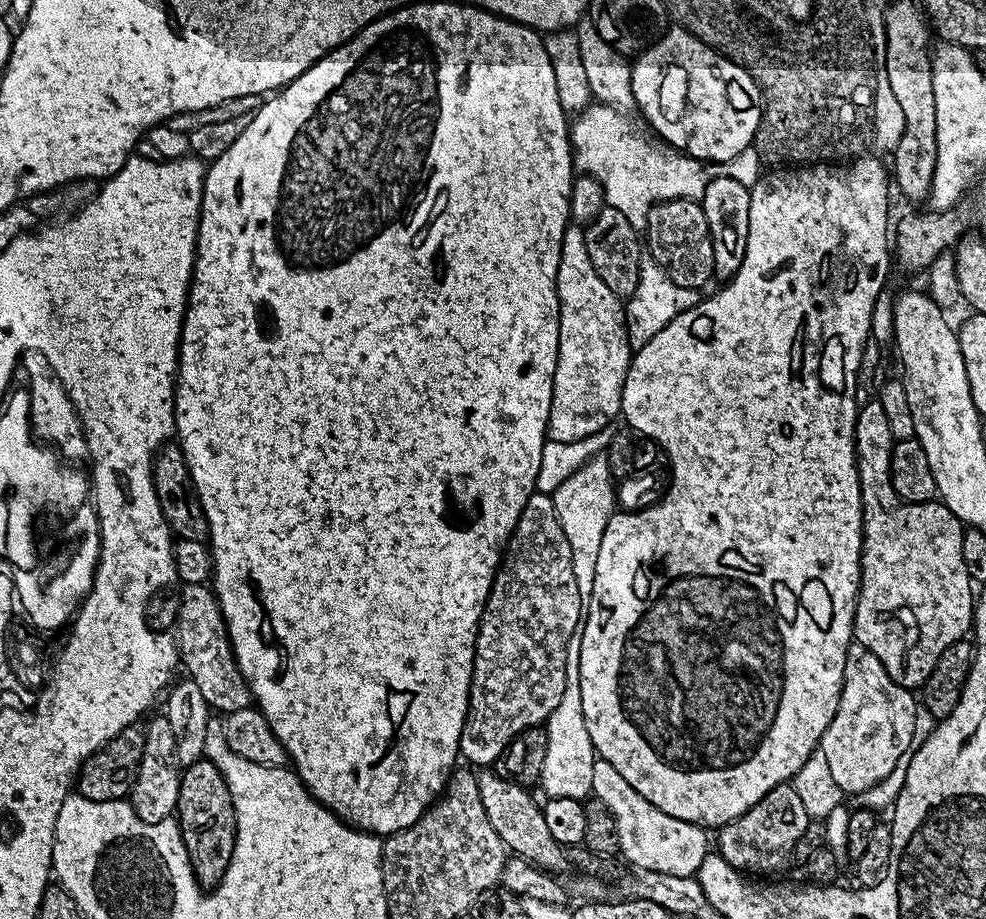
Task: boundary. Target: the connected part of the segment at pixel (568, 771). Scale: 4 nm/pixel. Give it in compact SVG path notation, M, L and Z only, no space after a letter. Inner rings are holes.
M570 658L566 662L566 694L562 702L554 706L554 714L546 721L548 745L546 746L546 766L542 766L539 787L544 788L544 796L575 796L584 798L592 791L594 762L597 760L596 749L590 742L586 730L586 718L582 714L582 694L580 693L580 662Z

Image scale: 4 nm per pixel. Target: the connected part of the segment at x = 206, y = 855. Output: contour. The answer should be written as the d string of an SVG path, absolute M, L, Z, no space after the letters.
M202 758L183 769L174 816L180 826L189 867L200 872L205 884L212 884L224 871L229 854L234 854L236 811L224 775L210 758Z

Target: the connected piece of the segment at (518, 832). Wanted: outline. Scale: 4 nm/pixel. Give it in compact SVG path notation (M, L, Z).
M480 770L476 772L478 794L482 794L482 806L486 809L486 818L490 818L490 826L502 838L509 853L529 860L537 868L545 872L560 874L569 867L564 853L565 845L554 842L550 838L550 830L546 830L546 818L543 807L531 796L529 789L522 784L515 784L502 779L495 770Z

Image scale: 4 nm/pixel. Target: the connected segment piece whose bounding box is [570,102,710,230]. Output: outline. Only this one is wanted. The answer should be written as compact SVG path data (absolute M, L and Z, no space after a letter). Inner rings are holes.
M592 102L571 121L570 139L575 167L585 176L593 176L604 188L605 205L618 214L626 214L626 222L637 230L646 229L650 210L663 200L695 200L703 197L710 179L701 161L685 156L663 143L651 144L632 129L627 115L610 105Z

